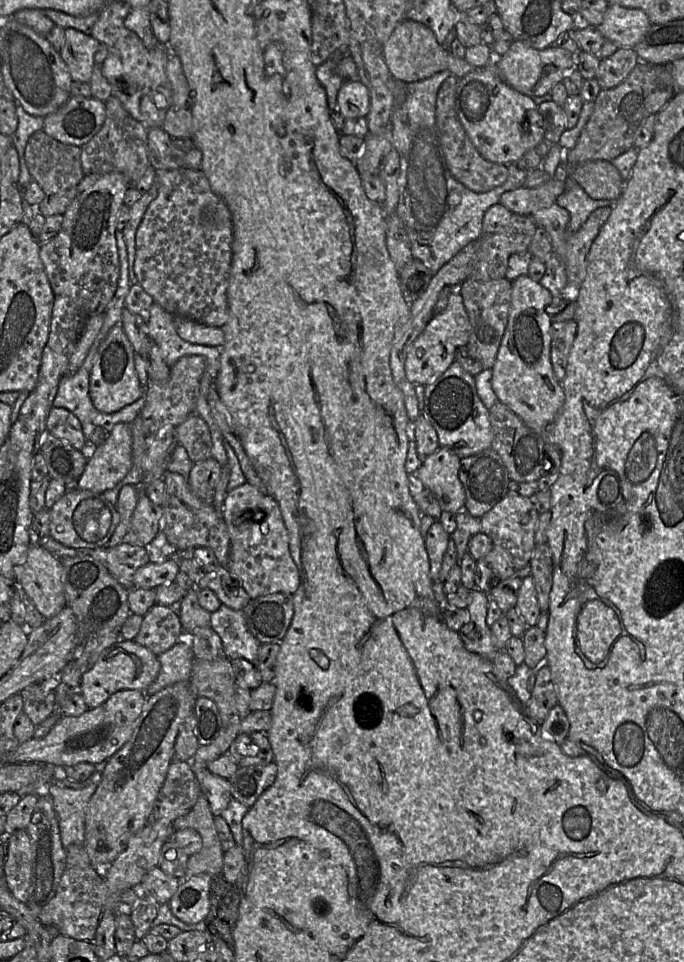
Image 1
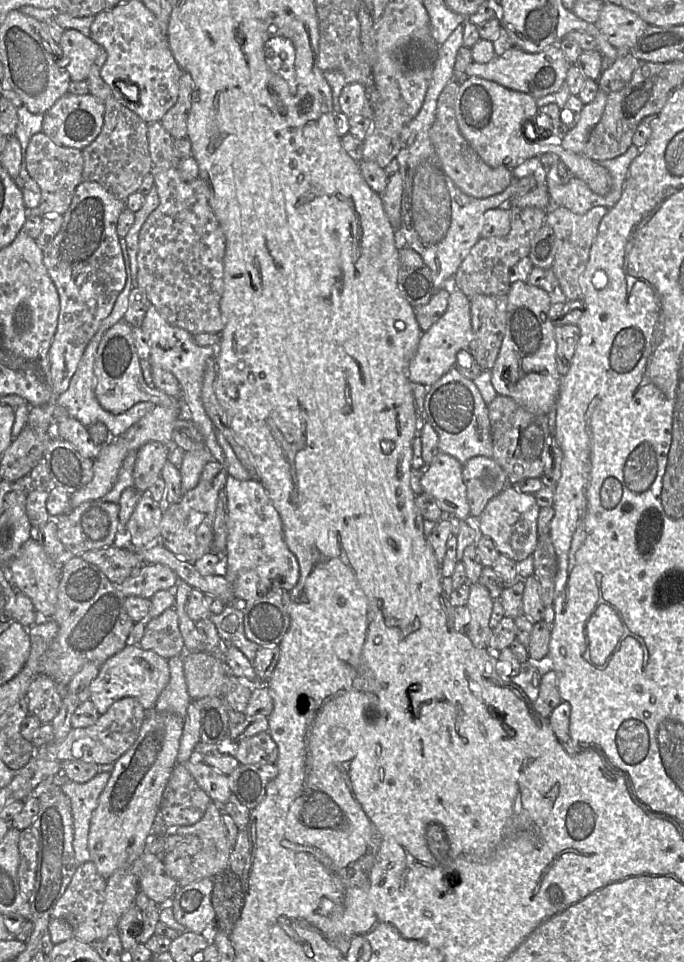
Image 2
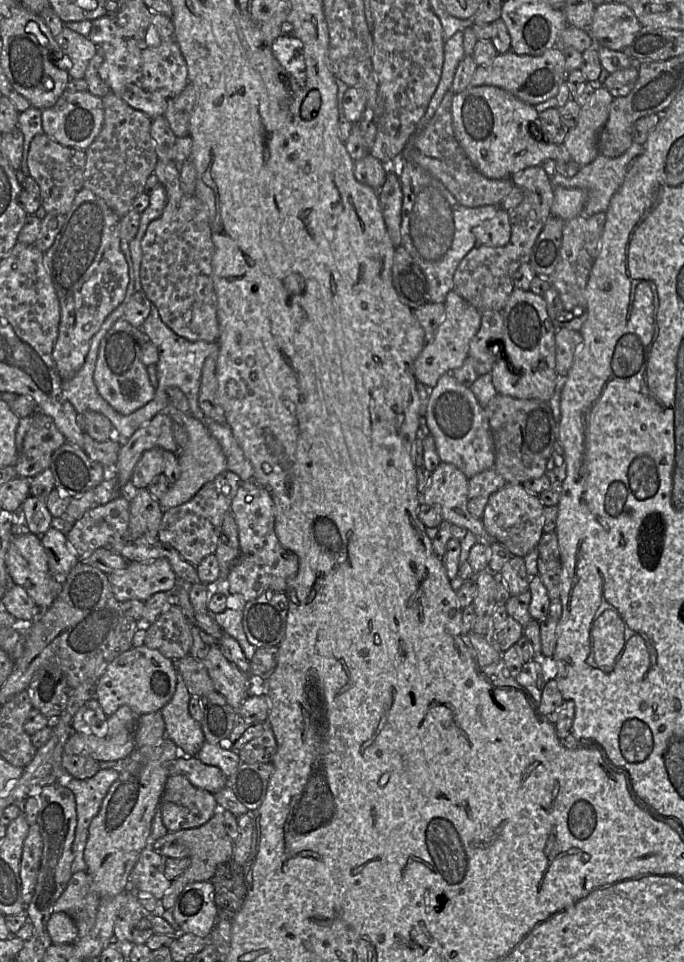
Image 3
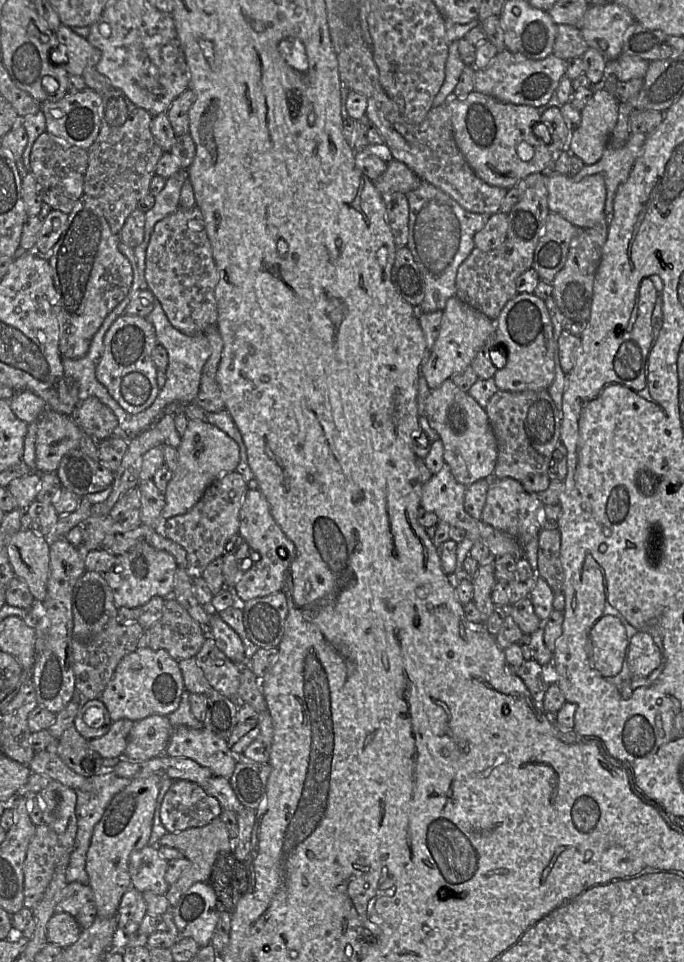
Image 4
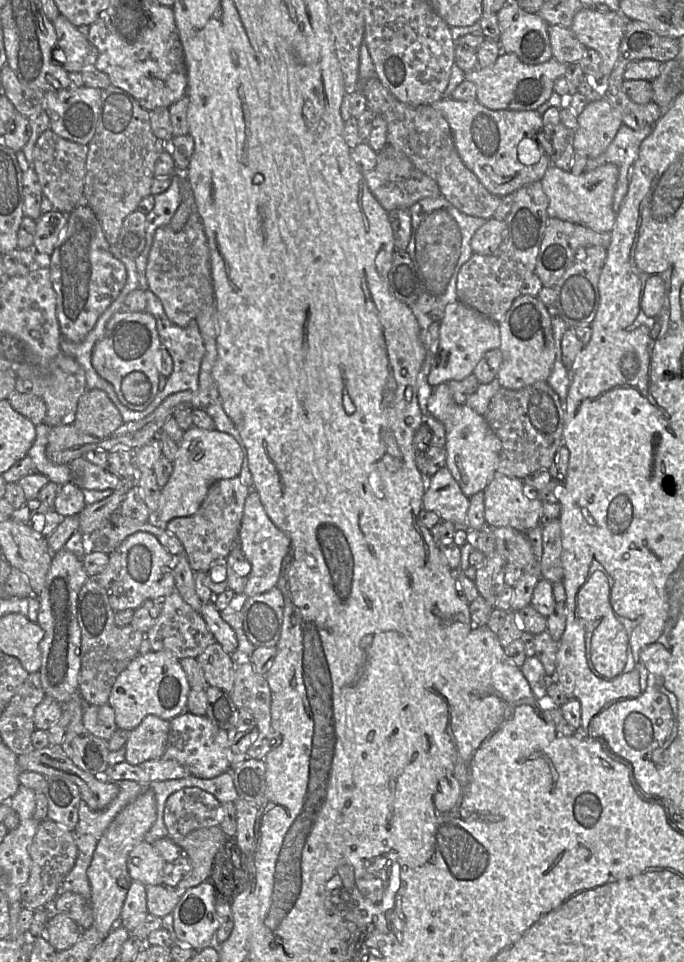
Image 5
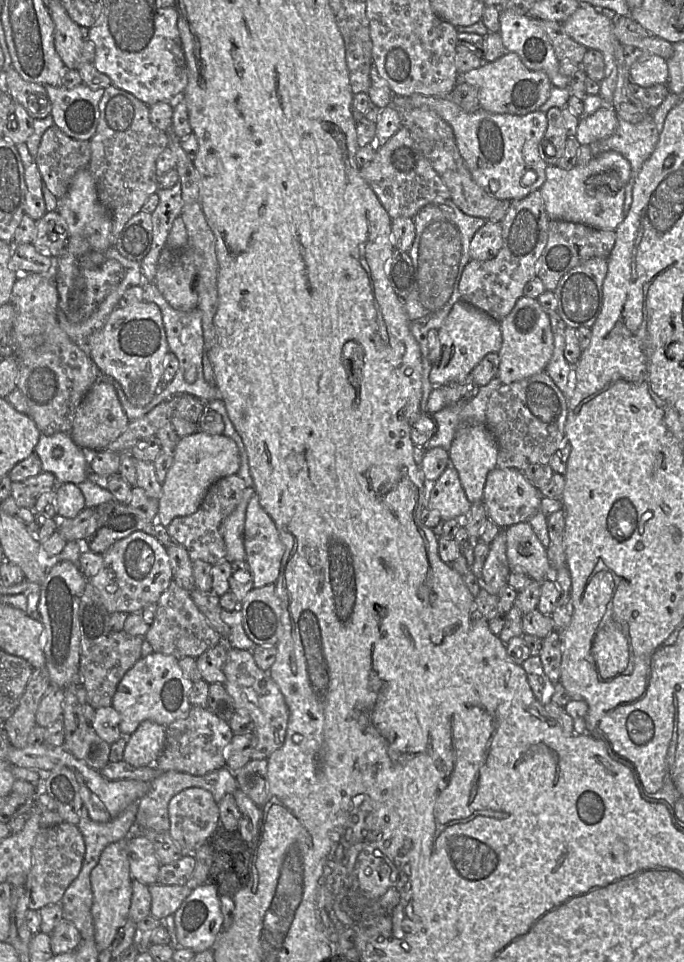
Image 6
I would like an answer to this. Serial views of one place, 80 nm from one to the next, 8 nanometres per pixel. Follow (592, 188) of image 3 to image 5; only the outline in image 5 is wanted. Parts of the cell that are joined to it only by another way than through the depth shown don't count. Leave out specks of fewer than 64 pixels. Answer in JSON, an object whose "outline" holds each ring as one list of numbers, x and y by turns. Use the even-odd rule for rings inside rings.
{"outline":[[622,124,606,150,598,157,588,158,585,171,592,171,607,163,618,167,619,175,613,198,613,210,616,214,627,194,631,171,638,158,641,143,653,127,654,125,648,125,640,130,633,130]]}

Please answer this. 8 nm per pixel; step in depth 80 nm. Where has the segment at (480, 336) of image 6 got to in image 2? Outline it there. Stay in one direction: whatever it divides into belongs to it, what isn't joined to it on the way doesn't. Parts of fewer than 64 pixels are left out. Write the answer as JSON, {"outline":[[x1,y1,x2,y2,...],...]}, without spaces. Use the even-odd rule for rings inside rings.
{"outline":[[451,288,445,313,429,330,422,333,417,352,409,365,411,383,430,387,455,367,458,352,469,347,471,330,470,299,459,289]]}

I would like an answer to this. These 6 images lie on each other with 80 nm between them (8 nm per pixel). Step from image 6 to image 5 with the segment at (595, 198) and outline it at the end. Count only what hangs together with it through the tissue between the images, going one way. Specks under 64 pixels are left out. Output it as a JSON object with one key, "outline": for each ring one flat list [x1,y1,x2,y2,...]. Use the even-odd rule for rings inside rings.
{"outline":[[611,163,592,171,584,171,580,175,574,175,551,164,541,180,549,199,548,216,580,224,597,232,611,232,616,221,613,198,618,175,618,167]]}

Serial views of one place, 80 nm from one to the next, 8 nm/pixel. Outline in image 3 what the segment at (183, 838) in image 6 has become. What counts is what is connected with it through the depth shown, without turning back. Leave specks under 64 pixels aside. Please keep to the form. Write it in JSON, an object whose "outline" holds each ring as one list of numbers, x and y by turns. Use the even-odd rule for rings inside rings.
{"outline":[[181,774,169,775,160,799,162,820,169,832,202,826,218,809,214,794,195,787]]}

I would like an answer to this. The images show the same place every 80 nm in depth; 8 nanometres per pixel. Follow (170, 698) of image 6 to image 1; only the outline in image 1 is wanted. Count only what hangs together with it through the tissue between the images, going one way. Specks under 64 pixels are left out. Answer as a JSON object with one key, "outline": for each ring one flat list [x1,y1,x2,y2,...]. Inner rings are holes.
{"outline":[[120,638,115,644,102,651,93,667,82,675,80,694,88,708,93,709,120,690,145,692,157,678,160,669,157,655,134,641]]}

